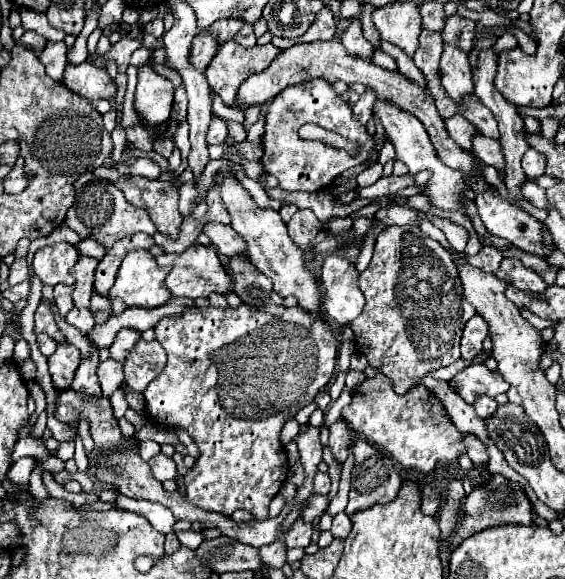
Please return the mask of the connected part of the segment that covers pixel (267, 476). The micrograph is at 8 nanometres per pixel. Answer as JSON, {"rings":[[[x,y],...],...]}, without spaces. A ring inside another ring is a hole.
{"rings":[[[248,304],[226,310],[214,306],[186,308],[182,316],[162,318],[154,330],[156,340],[168,354],[168,364],[144,392],[146,416],[154,424],[186,430],[202,452],[202,456],[196,460],[196,466],[186,472],[184,478],[190,504],[202,510],[222,512],[226,516],[230,516],[234,510],[246,510],[254,516],[254,520],[266,520],[270,500],[278,494],[288,478],[288,460],[278,438],[280,430],[332,380],[340,346],[334,330],[318,314],[310,314],[298,306],[252,308]],[[230,356],[250,356],[250,360],[258,360],[258,372],[262,372],[262,380],[270,380],[270,384],[278,388],[278,396],[282,396],[282,412],[274,412],[274,416],[258,416],[258,420],[226,412],[226,404],[222,404],[222,392],[218,392],[218,380],[222,380],[222,364],[226,364]]]}

